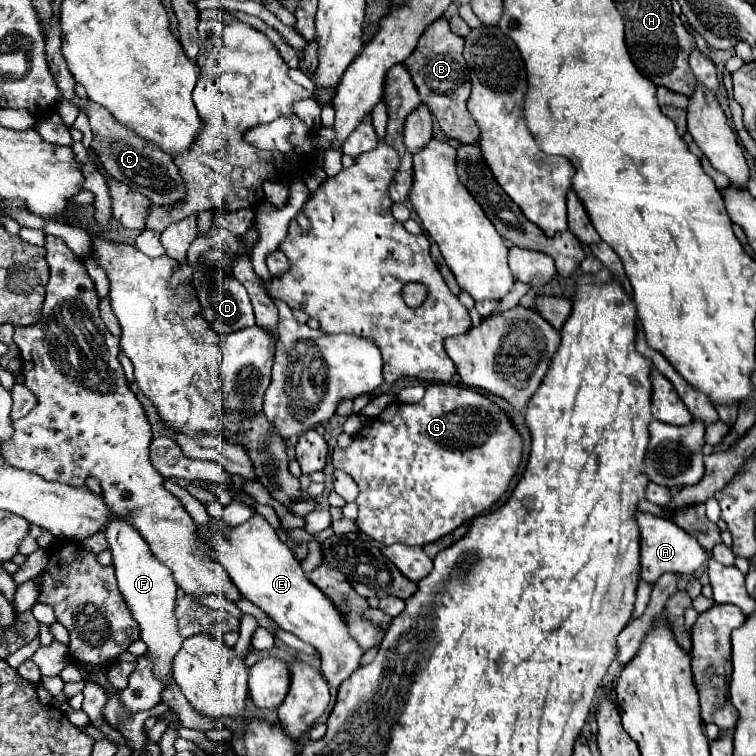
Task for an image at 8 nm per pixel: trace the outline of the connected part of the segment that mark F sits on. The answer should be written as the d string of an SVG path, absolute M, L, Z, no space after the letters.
M111 519L103 533L113 555L119 591L125 597L133 619L139 623L141 639L147 643L147 651L155 661L155 675L163 683L167 683L171 675L171 661L175 653L181 649L183 641L183 637L177 633L177 619L173 615L177 583L171 571L167 571L167 567L163 567L163 563L159 563L155 555L151 555L151 549L147 547L147 541L139 535L139 531L135 531L135 527L131 527L125 519Z

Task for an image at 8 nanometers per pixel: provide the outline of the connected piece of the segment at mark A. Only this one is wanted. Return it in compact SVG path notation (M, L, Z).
M637 513L639 529L641 529L641 579L647 583L655 583L663 573L675 575L693 575L697 569L707 565L713 555L695 543L695 537L675 525L671 519L655 517L649 513Z

